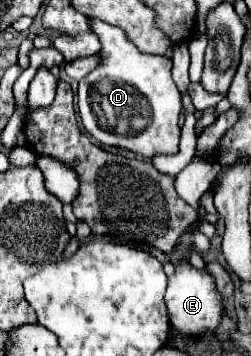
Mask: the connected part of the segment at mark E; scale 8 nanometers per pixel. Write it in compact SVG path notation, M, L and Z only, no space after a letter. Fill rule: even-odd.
M183 263L177 267L175 275L169 279L167 291L165 291L165 305L169 309L169 321L175 329L181 333L187 333L187 337L195 337L203 333L205 329L215 331L221 321L223 305L221 295L215 289L215 281L207 271L197 271L193 265Z

